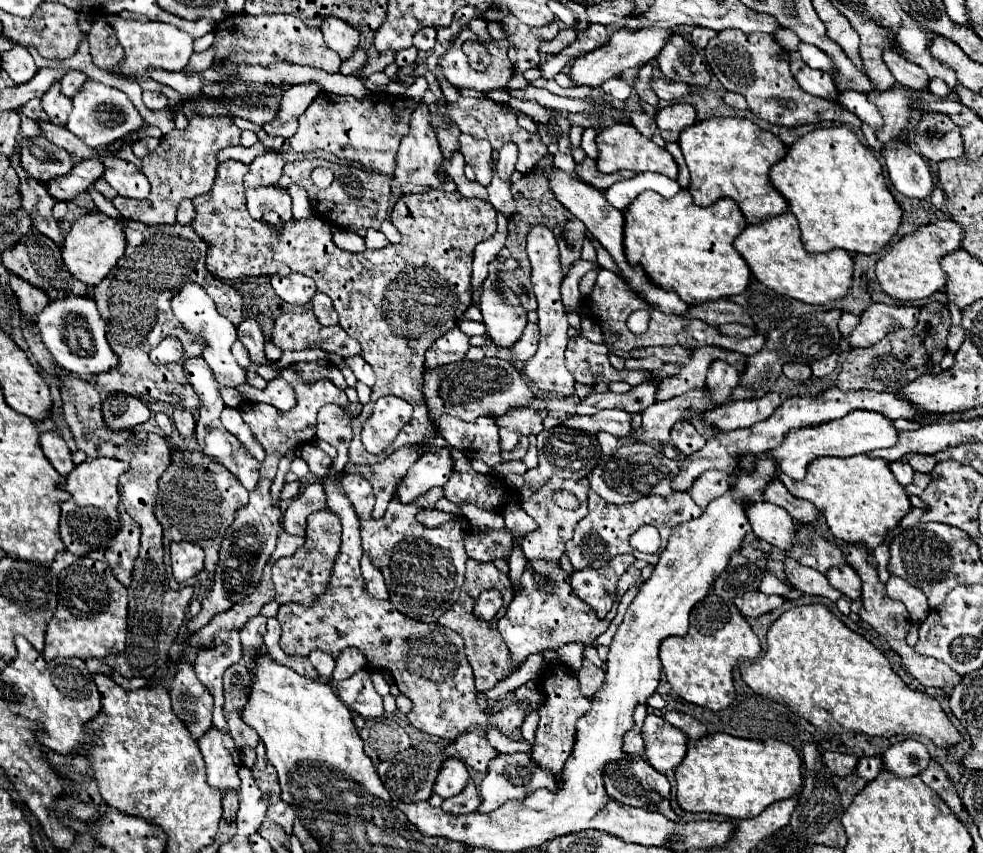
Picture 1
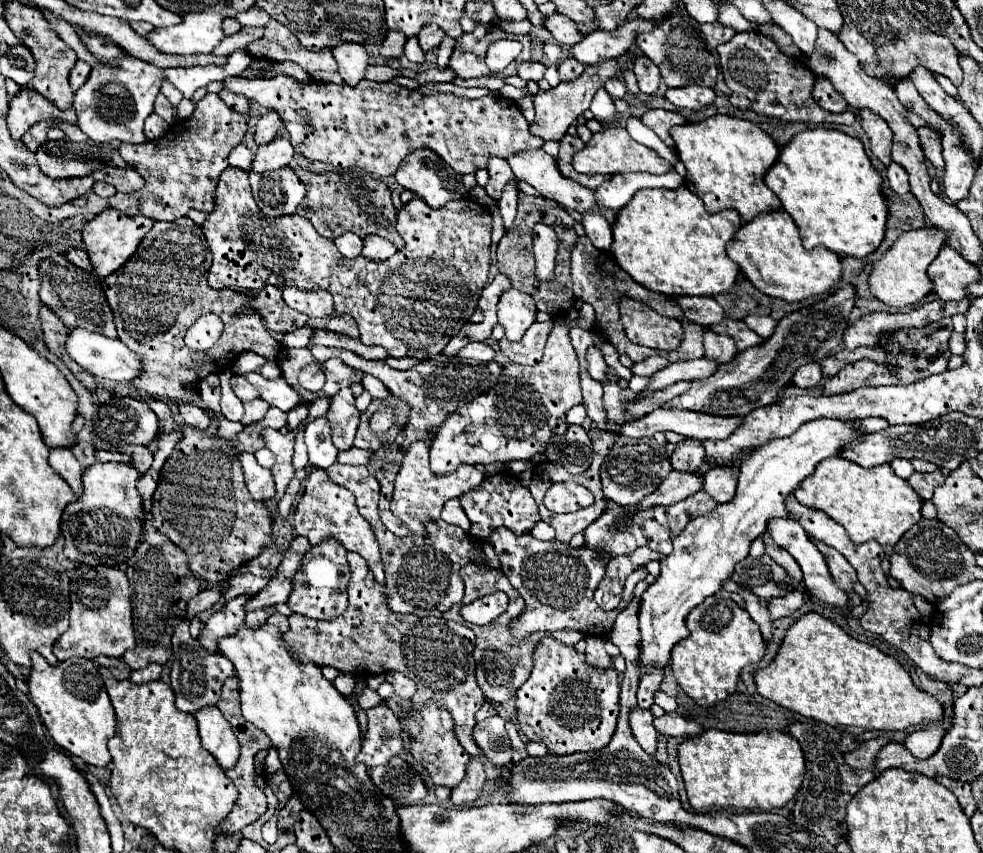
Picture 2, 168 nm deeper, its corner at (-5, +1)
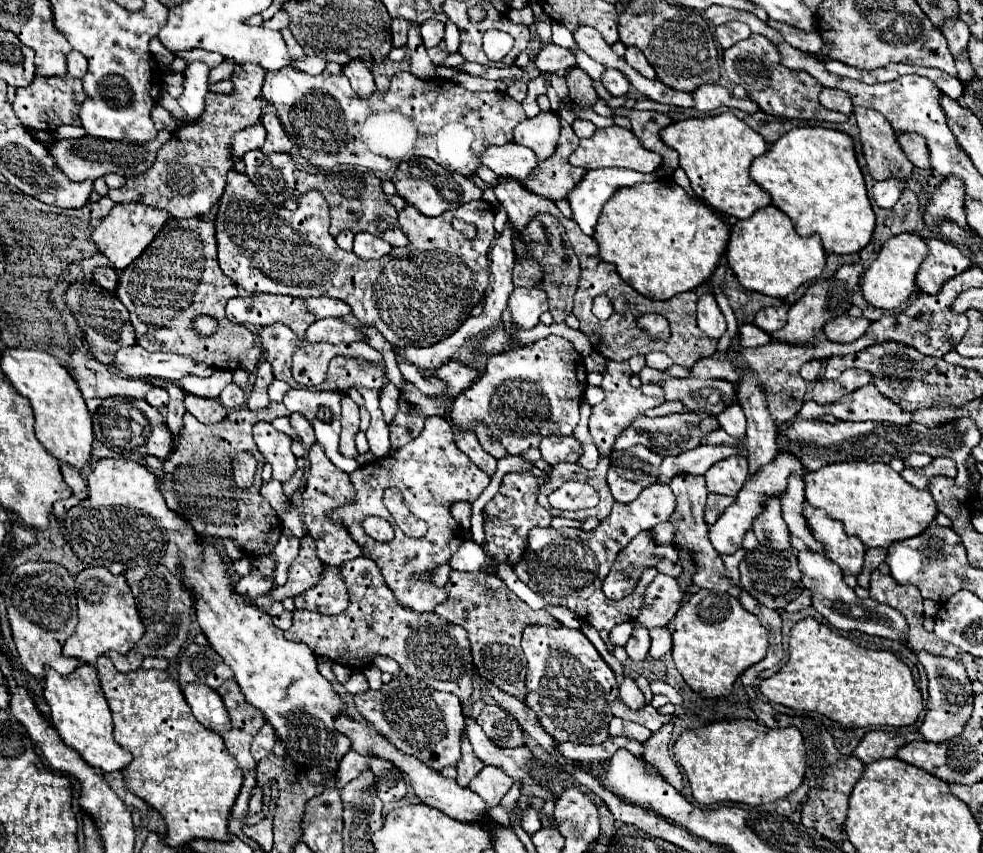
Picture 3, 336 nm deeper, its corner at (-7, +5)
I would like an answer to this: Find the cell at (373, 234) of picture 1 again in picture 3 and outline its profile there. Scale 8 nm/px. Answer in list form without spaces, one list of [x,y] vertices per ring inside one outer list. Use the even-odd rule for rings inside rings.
[[[357,234],[355,242],[353,242],[353,252],[363,258],[363,260],[371,260],[371,258],[381,258],[385,254],[389,254],[391,244],[387,244],[385,240],[373,236],[373,234]]]

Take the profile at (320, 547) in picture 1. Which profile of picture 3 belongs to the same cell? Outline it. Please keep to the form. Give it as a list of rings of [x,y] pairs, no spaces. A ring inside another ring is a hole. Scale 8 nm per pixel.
[[[327,566],[321,582],[307,590],[305,594],[295,596],[297,610],[315,610],[321,614],[341,614],[349,604],[349,594],[345,580],[339,574],[339,568]]]

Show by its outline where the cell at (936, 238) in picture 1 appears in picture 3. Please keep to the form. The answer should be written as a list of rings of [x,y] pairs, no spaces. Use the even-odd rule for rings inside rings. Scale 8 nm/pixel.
[[[899,234],[889,238],[883,244],[879,256],[871,262],[871,266],[863,274],[863,280],[861,280],[863,298],[873,308],[879,308],[879,310],[893,310],[899,304],[903,304],[909,298],[909,294],[915,290],[915,274],[921,262],[925,260],[925,254],[927,254],[927,246],[921,236]]]

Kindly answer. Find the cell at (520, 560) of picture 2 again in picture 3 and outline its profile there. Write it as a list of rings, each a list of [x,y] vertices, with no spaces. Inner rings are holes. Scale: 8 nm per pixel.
[[[647,486],[637,500],[629,504],[615,502],[611,514],[599,522],[599,526],[591,532],[577,530],[577,528],[533,528],[529,532],[529,546],[523,554],[521,562],[515,566],[515,574],[521,582],[525,582],[535,592],[541,592],[545,600],[553,604],[567,604],[569,610],[573,610],[583,622],[595,626],[603,642],[609,644],[609,652],[613,652],[613,644],[609,640],[611,628],[623,622],[629,622],[637,618],[641,608],[645,606],[645,590],[649,582],[653,580],[653,568],[649,568],[643,576],[633,594],[621,598],[621,600],[609,600],[601,584],[605,576],[611,570],[611,564],[621,548],[625,548],[633,536],[637,536],[643,530],[655,528],[659,522],[669,520],[669,514],[673,514],[673,492],[669,486]]]

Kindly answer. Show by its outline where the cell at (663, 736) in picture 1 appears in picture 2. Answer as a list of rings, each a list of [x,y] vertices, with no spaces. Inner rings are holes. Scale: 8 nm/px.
[[[635,710],[635,714],[631,714],[631,730],[637,738],[637,742],[641,744],[641,748],[655,756],[657,754],[657,744],[659,738],[663,738],[663,734],[653,726],[653,714],[651,710]]]

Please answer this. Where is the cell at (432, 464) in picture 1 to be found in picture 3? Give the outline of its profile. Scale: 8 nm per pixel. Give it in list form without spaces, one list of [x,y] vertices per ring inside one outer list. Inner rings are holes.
[[[547,336],[529,346],[517,348],[509,354],[491,356],[481,376],[469,388],[457,394],[451,414],[457,426],[465,426],[471,430],[477,418],[485,418],[485,422],[493,426],[493,434],[501,438],[505,450],[509,454],[521,454],[527,448],[533,448],[533,446],[537,448],[541,438],[549,434],[573,434],[579,422],[579,400],[587,388],[585,376],[587,374],[583,368],[583,356],[573,348],[573,344],[559,336]]]

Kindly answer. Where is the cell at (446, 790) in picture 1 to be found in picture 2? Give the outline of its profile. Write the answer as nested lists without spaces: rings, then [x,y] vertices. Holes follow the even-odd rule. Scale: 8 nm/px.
[[[427,706],[427,710],[423,710],[423,714],[411,714],[411,710],[407,710],[405,724],[407,724],[409,736],[411,736],[409,748],[411,748],[413,756],[429,770],[433,784],[455,788],[465,776],[469,754],[459,746],[459,742],[453,734],[451,714],[447,714],[447,710],[443,710],[443,706]]]

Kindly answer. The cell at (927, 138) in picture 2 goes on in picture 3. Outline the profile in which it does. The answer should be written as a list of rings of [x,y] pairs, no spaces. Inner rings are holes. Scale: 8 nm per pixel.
[[[897,134],[897,144],[913,166],[929,168],[929,150],[925,150],[925,138],[919,134]]]

